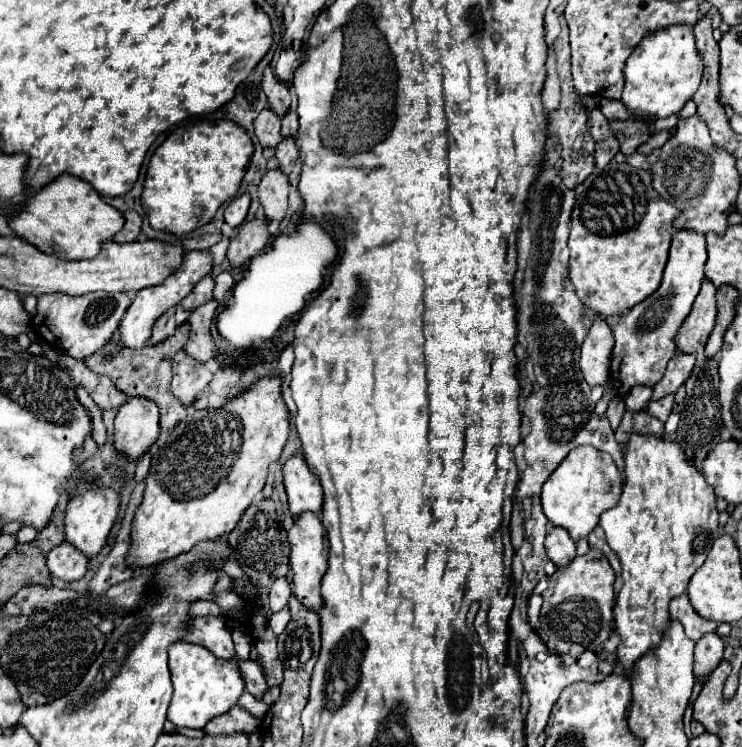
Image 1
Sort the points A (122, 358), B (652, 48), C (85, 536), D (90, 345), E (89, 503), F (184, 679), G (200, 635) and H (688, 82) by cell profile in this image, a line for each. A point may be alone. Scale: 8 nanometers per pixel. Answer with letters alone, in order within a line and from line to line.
A
B H
C E
D
F
G

